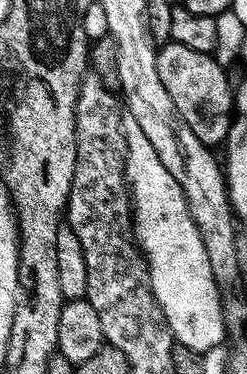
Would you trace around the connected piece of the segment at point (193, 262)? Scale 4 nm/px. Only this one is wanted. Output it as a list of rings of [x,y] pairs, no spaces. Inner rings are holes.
[[[129,114],[123,115],[122,129],[126,135],[126,182],[132,201],[132,235],[150,265],[152,294],[162,308],[175,341],[188,346],[188,350],[209,354],[213,348],[221,346],[226,336],[228,317],[224,311],[223,293],[212,274],[212,266],[208,266],[208,254],[204,251],[200,230],[196,230],[196,222],[192,222],[192,214],[176,178],[172,178],[164,162],[160,162],[160,154],[156,154],[152,142],[148,142],[144,130],[140,130],[140,122]]]

